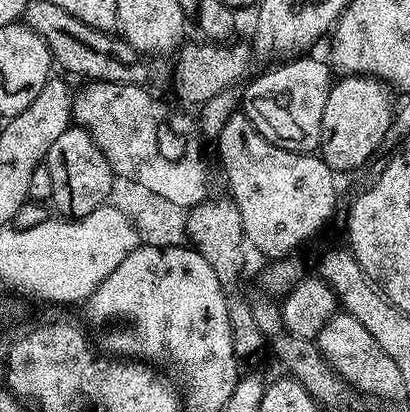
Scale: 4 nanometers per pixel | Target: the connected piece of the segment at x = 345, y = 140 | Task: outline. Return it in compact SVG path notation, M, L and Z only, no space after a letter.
M354 74L344 76L333 85L326 100L326 112L322 112L322 136L320 137L319 157L334 172L340 170L356 170L364 166L372 158L372 153L389 137L394 117L394 102L392 106L393 91L378 78Z

